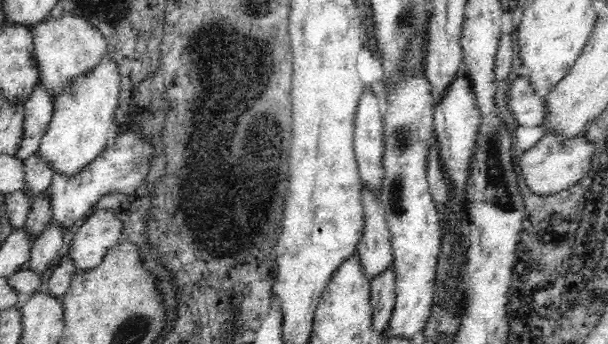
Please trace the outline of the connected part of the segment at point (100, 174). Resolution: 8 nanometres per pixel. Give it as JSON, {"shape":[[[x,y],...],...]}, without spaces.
{"shape":[[[122,133],[112,147],[118,149],[108,149],[104,153],[99,153],[88,164],[84,164],[78,172],[73,174],[54,173],[52,183],[49,187],[49,198],[51,201],[53,223],[64,224],[70,227],[78,219],[87,217],[90,208],[94,207],[104,195],[113,192],[120,192],[126,195],[132,195],[134,190],[142,183],[142,179],[148,173],[148,161],[154,153],[152,145],[142,143],[140,133]]]}

